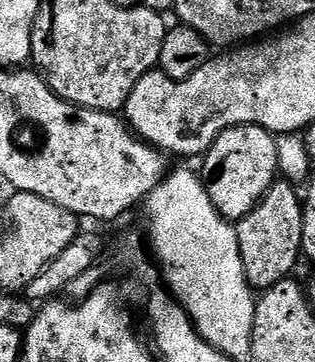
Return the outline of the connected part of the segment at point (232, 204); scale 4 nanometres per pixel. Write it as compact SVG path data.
M238 125L219 133L202 161L201 180L209 199L215 210L232 223L255 206L279 173L275 137L256 125Z

